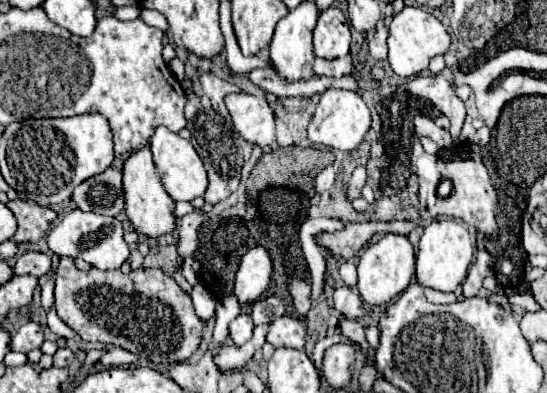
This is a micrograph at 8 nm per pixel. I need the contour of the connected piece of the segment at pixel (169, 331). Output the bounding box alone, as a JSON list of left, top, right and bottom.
[55,256,205,364]

